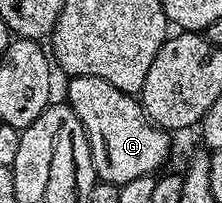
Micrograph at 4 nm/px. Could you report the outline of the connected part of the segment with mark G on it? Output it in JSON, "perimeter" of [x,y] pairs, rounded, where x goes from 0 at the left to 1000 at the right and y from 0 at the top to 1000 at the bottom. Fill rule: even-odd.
{"perimeter":[[[329,379],[297,409],[293,498],[383,626],[441,887],[545,916],[581,882],[712,857],[748,818],[734,808],[770,754],[775,660],[685,601],[595,463],[432,379]]]}

